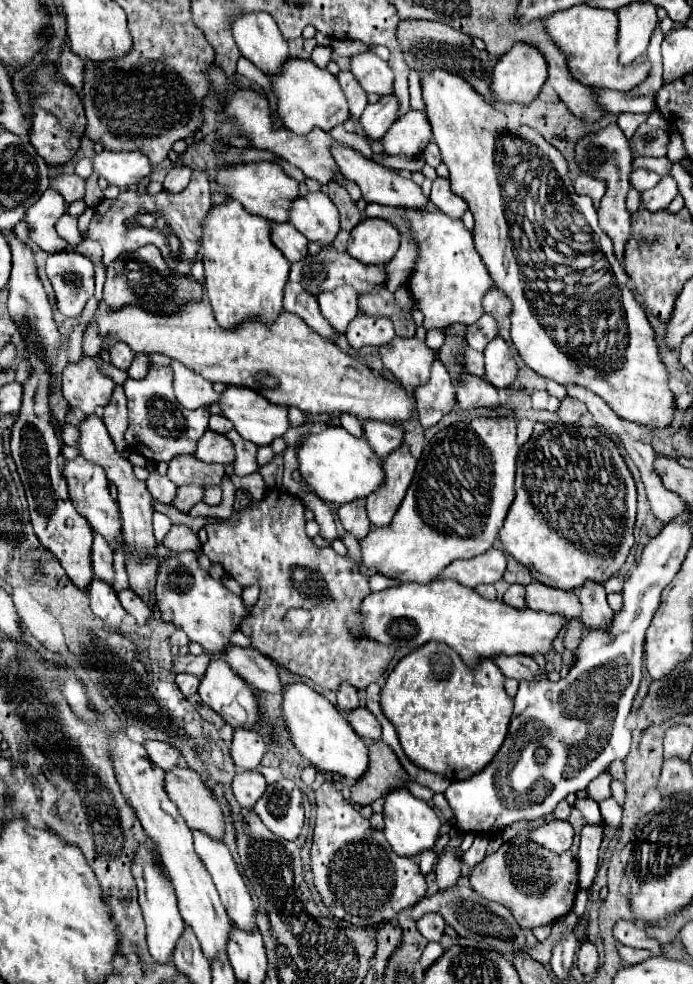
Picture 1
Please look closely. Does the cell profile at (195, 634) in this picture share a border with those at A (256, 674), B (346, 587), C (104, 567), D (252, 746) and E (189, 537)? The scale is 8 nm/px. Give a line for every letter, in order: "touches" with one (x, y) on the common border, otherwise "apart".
A: touches (222, 649)
B: touches (242, 619)
C: apart
D: apart
E: touches (183, 550)

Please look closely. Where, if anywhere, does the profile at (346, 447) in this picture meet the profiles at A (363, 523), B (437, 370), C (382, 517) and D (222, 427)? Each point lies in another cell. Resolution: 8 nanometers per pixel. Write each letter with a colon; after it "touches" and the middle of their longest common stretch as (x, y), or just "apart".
A: touches (351, 500)
B: apart
C: touches (382, 479)
D: apart

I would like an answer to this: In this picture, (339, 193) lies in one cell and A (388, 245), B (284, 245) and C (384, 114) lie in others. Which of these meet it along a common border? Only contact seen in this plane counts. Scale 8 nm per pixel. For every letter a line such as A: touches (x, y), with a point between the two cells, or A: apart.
A: touches (357, 223)
B: apart
C: apart

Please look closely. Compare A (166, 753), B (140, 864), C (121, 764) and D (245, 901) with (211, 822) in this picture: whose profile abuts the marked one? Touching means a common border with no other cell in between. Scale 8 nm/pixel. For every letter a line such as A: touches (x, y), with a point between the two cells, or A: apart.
A: touches (173, 768)
B: apart
C: touches (175, 804)
D: touches (207, 836)

